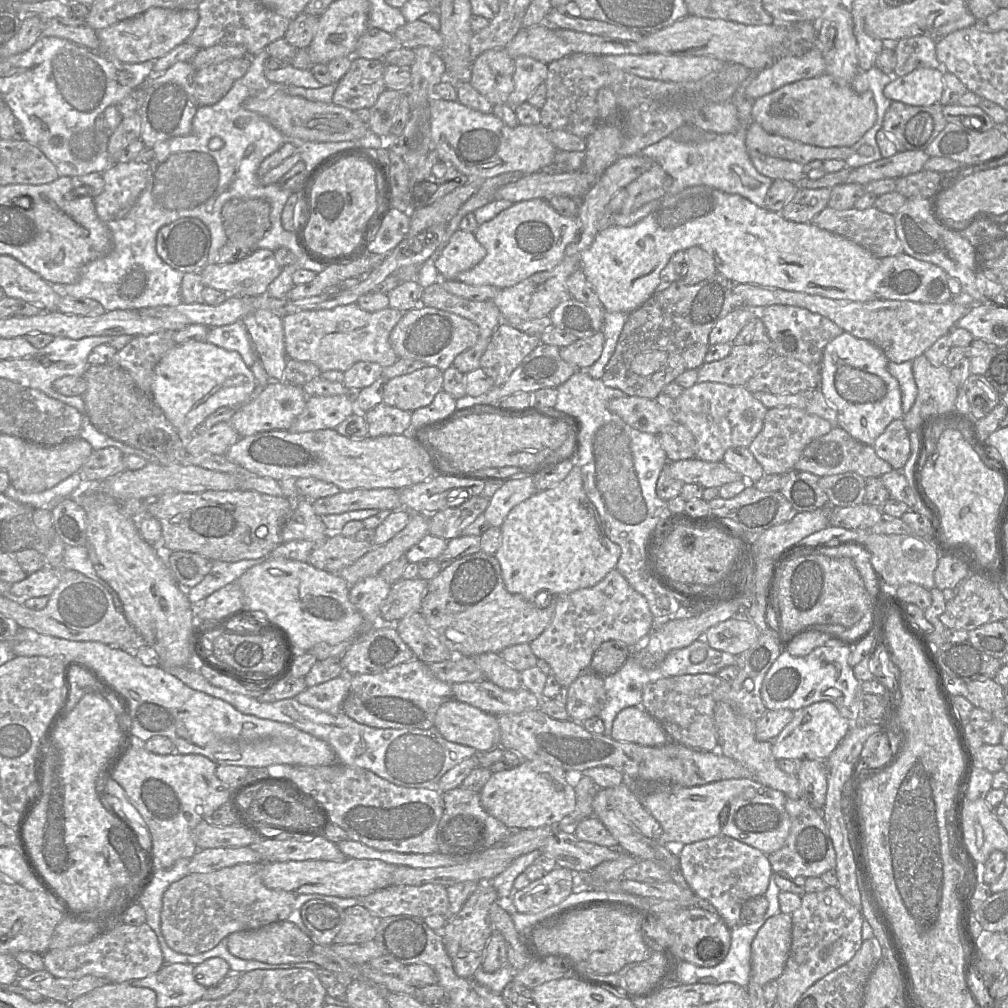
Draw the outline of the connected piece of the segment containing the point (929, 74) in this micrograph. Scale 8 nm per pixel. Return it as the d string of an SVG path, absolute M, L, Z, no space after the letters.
M917 68L904 76L894 76L883 93L892 101L913 106L930 106L939 103L943 89L943 70Z

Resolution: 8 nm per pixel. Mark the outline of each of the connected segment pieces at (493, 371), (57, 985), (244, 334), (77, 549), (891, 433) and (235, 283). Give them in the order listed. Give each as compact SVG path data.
M501 323L480 359L480 368L493 380L494 386L503 385L524 358L541 344L539 336L528 335L508 323Z
M46 969L31 972L19 980L18 985L25 990L36 991L44 998L68 1004L76 998L110 983L105 978L86 975L79 979L57 978Z
M242 320L209 328L205 341L225 350L238 352L248 367L252 367L258 360L258 355Z
M66 546L62 561L62 570L77 571L98 582L111 594L117 610L121 610L123 612L122 603L118 594L107 582L97 575L95 569L93 568L86 546Z
M893 420L877 437L873 448L878 457L888 462L893 470L902 471L911 453L909 432L903 420Z
M257 248L247 257L228 264L207 264L201 271L204 286L215 288L228 296L259 296L267 293L268 287L279 275L282 267L275 259L274 252Z

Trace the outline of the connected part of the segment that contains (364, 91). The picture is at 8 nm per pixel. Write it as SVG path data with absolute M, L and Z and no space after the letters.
M353 56L349 70L336 83L332 103L352 111L370 109L386 89L385 66L383 60Z

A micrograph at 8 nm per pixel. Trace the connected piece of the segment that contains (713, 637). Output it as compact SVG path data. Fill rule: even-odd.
M748 616L748 619L731 618L707 630L707 643L716 650L734 656L748 650L758 640L759 630Z

